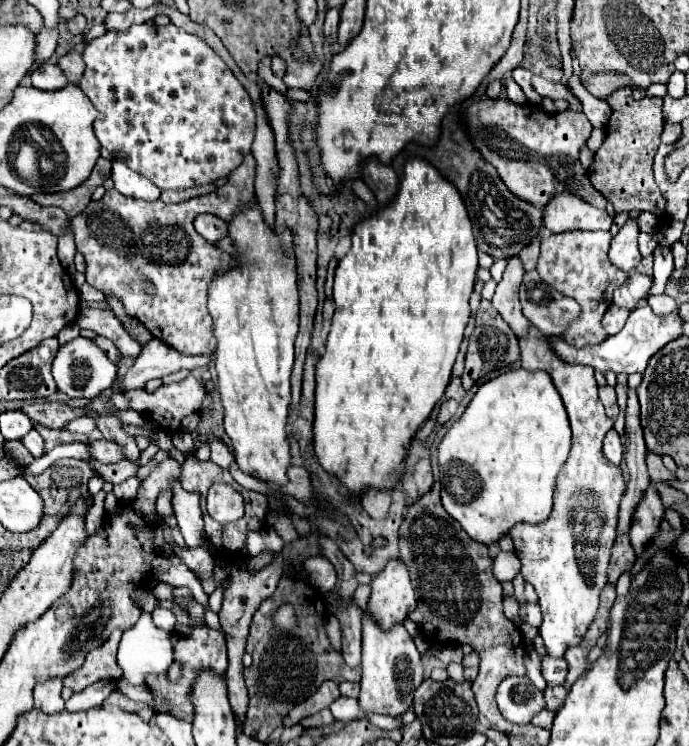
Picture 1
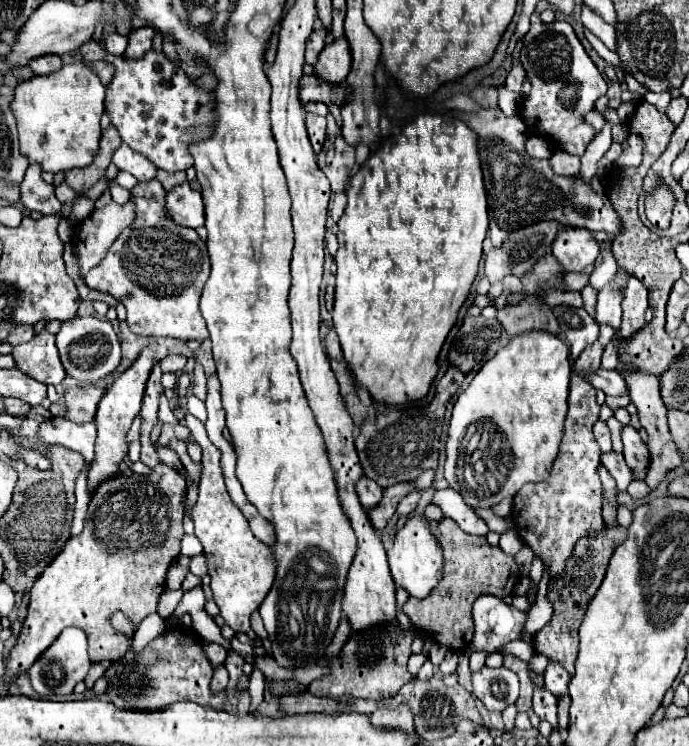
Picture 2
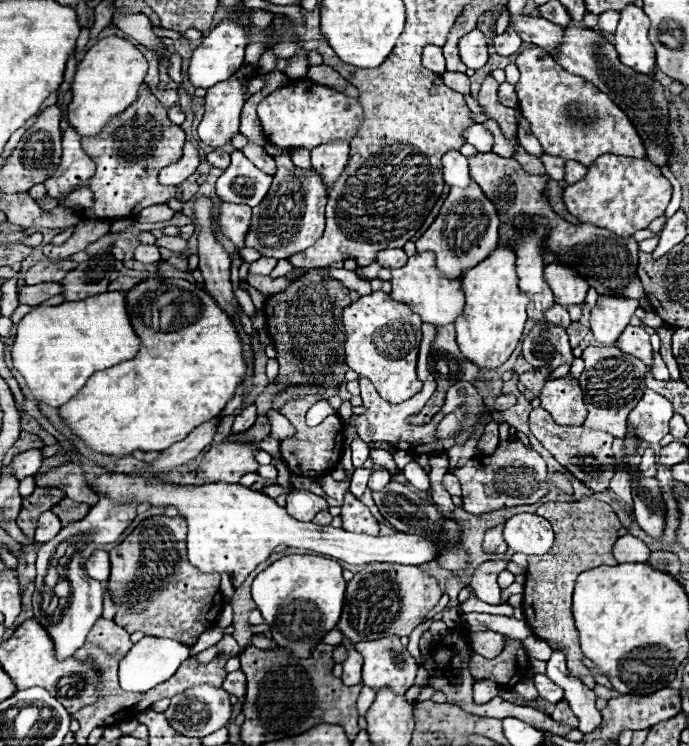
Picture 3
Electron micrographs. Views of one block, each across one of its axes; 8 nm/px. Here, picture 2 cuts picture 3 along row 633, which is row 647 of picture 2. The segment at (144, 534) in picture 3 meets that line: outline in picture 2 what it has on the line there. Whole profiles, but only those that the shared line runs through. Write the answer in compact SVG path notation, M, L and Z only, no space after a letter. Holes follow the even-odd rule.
M114 612L110 622L118 632L122 632L128 638L130 646L128 652L120 660L110 662L110 666L104 672L104 678L108 682L108 702L116 704L118 708L138 712L156 712L182 700L198 702L202 706L212 708L224 708L224 704L228 702L228 692L212 692L210 682L214 676L214 666L206 658L202 638L198 636L198 632L194 632L192 628L172 626L166 628L160 636L156 636L142 652L134 652L132 642L138 626L132 624L124 612Z

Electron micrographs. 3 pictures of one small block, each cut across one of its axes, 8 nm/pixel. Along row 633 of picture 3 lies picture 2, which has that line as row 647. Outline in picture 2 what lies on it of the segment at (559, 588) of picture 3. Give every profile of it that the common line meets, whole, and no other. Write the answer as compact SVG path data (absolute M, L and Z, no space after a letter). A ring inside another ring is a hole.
M620 524L604 526L600 532L594 532L592 536L590 534L582 536L574 546L572 556L566 560L564 576L556 578L556 582L552 582L552 588L548 588L546 598L552 604L554 614L552 614L552 620L532 636L532 646L538 654L548 656L550 662L562 664L568 674L574 672L574 662L578 652L578 628L584 618L586 606L594 598L598 586L602 584L608 568L608 560L614 554L616 544L620 544L624 536L626 536L626 528Z

